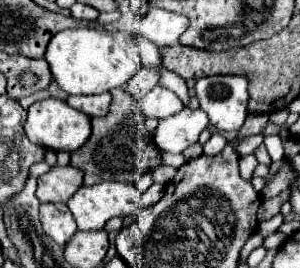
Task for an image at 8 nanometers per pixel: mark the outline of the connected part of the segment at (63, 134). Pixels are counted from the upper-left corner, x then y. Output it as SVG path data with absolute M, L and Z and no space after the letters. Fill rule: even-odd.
M43 99L37 101L29 107L29 115L27 115L27 123L25 123L25 133L29 137L29 141L43 145L47 149L53 151L75 151L79 149L91 135L91 119L85 117L81 111L75 111L73 107L69 107L65 101L59 99Z

